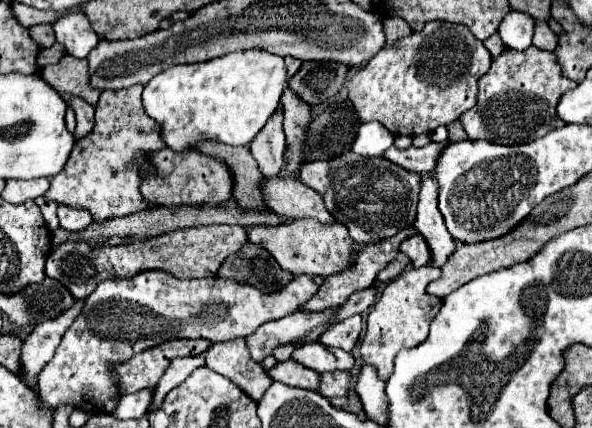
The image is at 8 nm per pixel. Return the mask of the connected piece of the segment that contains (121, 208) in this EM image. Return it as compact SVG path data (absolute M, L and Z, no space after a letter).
M135 84L135 86L119 90L119 92L107 90L99 96L97 110L95 110L95 128L83 140L75 142L75 148L73 148L63 172L59 172L57 176L53 176L53 180L49 180L51 188L45 192L47 200L53 200L57 204L69 204L75 208L87 208L87 210L91 210L95 222L103 222L103 220L109 220L115 216L127 216L127 214L133 214L133 212L139 212L139 210L151 206L147 200L143 200L143 196L139 192L141 170L135 164L133 156L139 150L143 150L143 152L161 150L165 146L165 140L161 140L161 128L157 128L157 122L145 112L143 102L141 102L141 92L143 92L143 86Z

